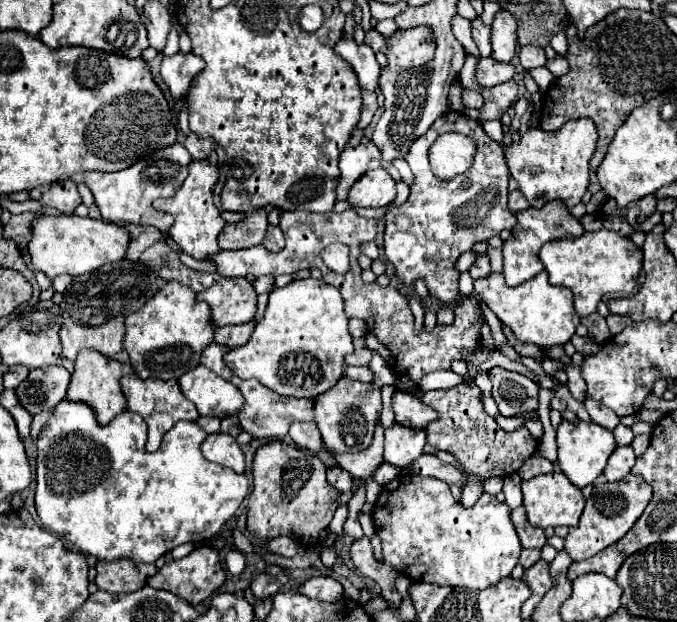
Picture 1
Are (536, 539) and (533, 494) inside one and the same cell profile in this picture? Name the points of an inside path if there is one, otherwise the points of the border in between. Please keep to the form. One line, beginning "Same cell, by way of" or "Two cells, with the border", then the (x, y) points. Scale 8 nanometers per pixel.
Two cells, with the border (523, 505), (526, 507), (529, 523), (532, 524), (532, 526), (537, 526), (544, 529)

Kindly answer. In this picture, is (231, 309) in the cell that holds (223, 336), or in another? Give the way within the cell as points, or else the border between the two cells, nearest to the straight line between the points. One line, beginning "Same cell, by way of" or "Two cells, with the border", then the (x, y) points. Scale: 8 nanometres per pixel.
Two cells, with the border (217, 327), (226, 327), (227, 325), (242, 325), (246, 322), (251, 322), (254, 320)

